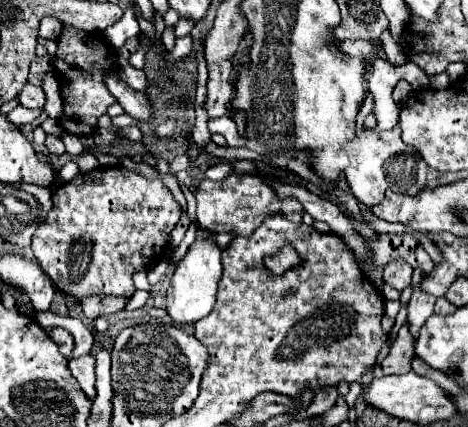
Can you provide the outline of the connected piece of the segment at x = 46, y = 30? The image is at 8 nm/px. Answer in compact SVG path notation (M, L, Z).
M44 17L44 19L40 21L40 37L58 41L60 33L62 33L62 23L56 21L54 17Z

